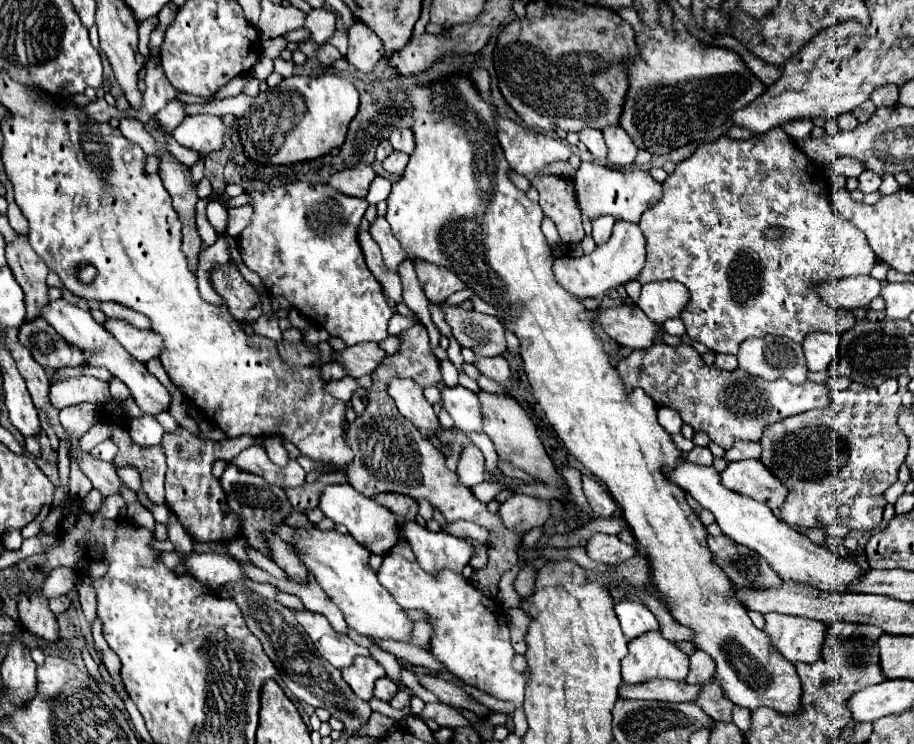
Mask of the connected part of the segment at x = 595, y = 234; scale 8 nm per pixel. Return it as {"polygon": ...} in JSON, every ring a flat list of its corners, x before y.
{"polygon":[[598,216,598,218,592,220,592,238,594,238,594,242,596,242,598,246,604,244,604,242,610,238,614,222,616,222,616,220,614,220,612,216]]}

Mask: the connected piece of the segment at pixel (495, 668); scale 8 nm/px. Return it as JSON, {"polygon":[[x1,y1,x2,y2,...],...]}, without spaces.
{"polygon":[[400,542,384,556,378,580,402,608,416,608,428,614,428,622,434,628,428,650,450,674,498,700,512,702,516,708,522,706,524,674,518,674,512,668,514,650,508,622,494,600,486,598,470,582,450,570,442,570,438,576,426,574,416,562,408,542]]}

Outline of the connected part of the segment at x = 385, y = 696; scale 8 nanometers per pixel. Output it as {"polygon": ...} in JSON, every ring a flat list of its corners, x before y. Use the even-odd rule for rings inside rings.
{"polygon":[[382,676,380,680,376,680,376,686,374,686,374,696,376,698,388,702,396,692,398,692,398,686,388,676]]}

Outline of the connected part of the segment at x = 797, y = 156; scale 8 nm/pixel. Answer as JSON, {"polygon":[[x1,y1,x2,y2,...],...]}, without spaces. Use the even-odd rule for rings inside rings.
{"polygon":[[772,128,772,130,764,132,764,134,752,136,750,140,734,140,734,138,728,138,728,136,720,136,712,144,698,146,698,150,688,160,684,160,684,162,680,162,676,166,676,170,664,182,664,196,660,198,660,202,642,216,640,228,642,228,644,238,646,238,646,252,648,252,648,256,646,256,646,264,640,270,640,274,638,274,636,280,640,284,648,284,648,282,654,282,654,280,678,280,678,282,682,282,690,290,690,302,684,308,684,312,680,314,680,318,682,318,682,322,686,326,686,334,692,340,702,342,704,346,708,346,716,354,736,354,738,348,740,348,740,344,746,338,752,338,752,336,768,336,768,334,772,334,772,336,786,336,786,338,790,338,794,342,802,342,810,332,842,334,842,332,850,330,856,324,856,320,852,318,852,312,850,310,828,308,828,304,824,304,814,294,812,286,816,282,820,282,820,280,834,280,834,278,852,276,852,274,870,274,872,266,876,264,876,256,872,254,872,248,868,246,864,234,860,230,856,230,850,222,844,222,844,220,838,218,838,214,830,206,830,196,832,196,832,186,830,186,830,180,828,180,826,170,822,166,814,164,812,160,808,160,796,148,796,144,792,142,792,138,782,128],[680,188,682,188,682,202,686,200,686,204,682,206,682,214,680,214],[774,224,782,226,786,232,778,240,766,240,764,238,764,230,768,226,774,226]]}

